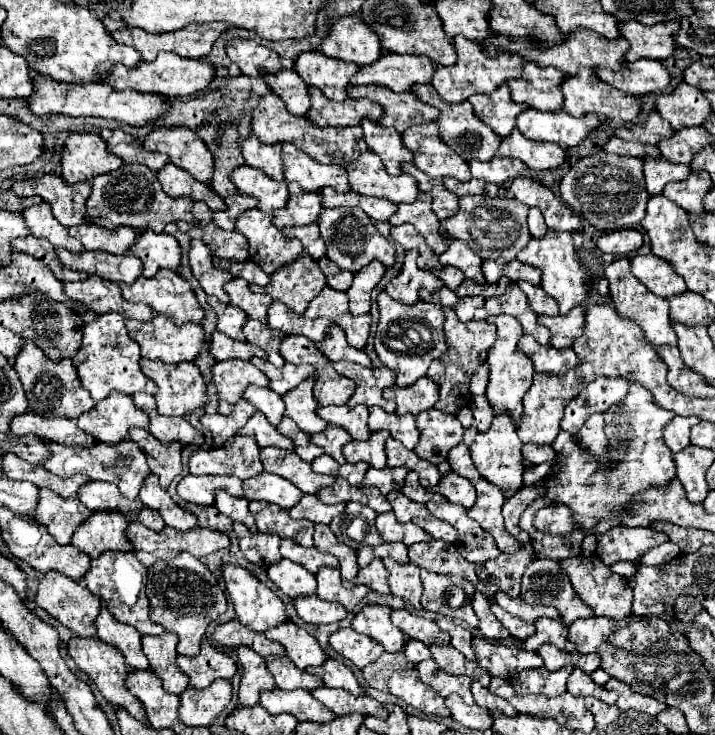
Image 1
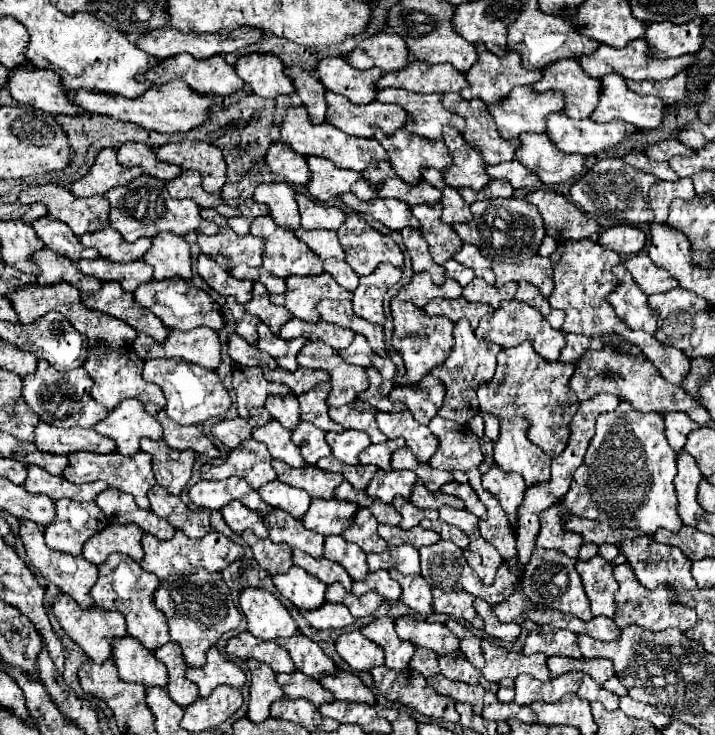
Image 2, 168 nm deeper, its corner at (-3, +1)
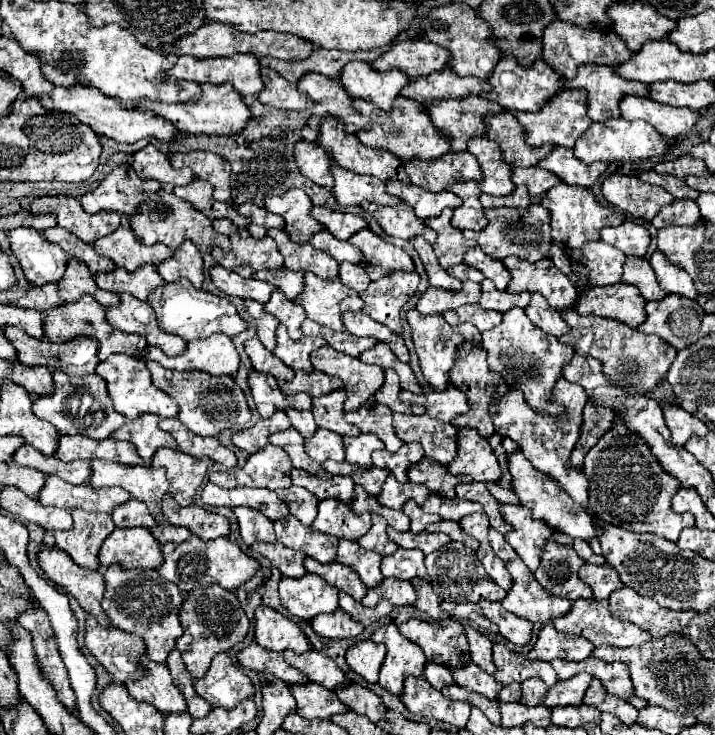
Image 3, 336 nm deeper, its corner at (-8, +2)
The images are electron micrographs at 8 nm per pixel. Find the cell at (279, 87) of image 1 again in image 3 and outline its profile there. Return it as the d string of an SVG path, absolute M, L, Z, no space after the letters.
M310 72L300 78L298 90L304 92L310 100L324 104L328 112L340 122L344 122L344 126L352 134L358 134L360 130L368 130L368 118L364 118L358 110L354 110L352 98L344 90L344 86L340 86L340 80Z

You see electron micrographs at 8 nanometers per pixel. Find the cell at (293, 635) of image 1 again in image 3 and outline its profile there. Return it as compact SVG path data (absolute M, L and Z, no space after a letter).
M286 650L284 658L292 668L304 672L310 682L316 682L326 690L336 690L350 684L344 672L336 666L336 662L332 662L326 654L318 650L308 650L306 654L296 654L292 650Z

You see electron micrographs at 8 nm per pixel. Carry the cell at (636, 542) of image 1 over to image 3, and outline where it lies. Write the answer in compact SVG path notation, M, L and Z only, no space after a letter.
M514 452L508 460L510 464L510 474L512 474L512 488L518 494L520 502L532 510L532 518L546 522L548 526L554 526L556 530L570 534L572 538L582 538L582 540L590 540L596 536L596 528L592 524L592 516L586 514L586 510L576 504L562 488L556 480L544 476L542 472L538 472L536 468L530 466L530 462L524 458L524 454Z

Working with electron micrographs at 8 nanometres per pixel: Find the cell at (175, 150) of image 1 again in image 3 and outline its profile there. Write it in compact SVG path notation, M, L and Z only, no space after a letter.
M188 152L172 154L170 162L174 168L188 166L200 180L206 180L214 186L214 198L218 202L230 200L230 166L222 156L212 152Z

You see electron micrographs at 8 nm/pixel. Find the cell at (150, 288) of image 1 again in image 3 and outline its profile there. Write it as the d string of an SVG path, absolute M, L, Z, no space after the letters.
M184 278L172 284L160 286L154 294L150 294L148 302L152 304L156 312L158 326L168 334L176 334L184 338L186 342L196 340L196 338L208 338L210 334L216 334L216 332L228 334L232 338L248 328L248 324L240 318L240 314L236 312L236 306L228 298L210 294L206 290L196 290L192 282Z

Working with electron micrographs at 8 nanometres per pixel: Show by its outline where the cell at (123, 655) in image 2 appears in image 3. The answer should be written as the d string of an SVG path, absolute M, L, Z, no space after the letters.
M144 656L144 670L148 676L140 680L126 682L126 690L134 700L142 700L152 704L164 716L168 714L184 714L186 702L180 690L172 684L170 670L166 664L156 664Z

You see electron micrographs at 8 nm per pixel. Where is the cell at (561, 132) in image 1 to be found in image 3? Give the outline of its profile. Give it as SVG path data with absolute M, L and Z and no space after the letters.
M624 118L618 120L606 120L606 122L594 122L582 138L576 140L574 154L578 160L592 164L592 162L622 162L622 160L648 160L648 158L660 158L668 152L668 142L648 126L648 122L628 122Z

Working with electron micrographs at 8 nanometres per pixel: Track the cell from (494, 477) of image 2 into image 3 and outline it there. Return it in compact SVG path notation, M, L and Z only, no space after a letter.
M500 506L504 518L514 526L514 532L506 534L506 542L514 548L514 552L524 560L524 564L534 572L540 564L540 552L548 542L550 528L544 522L534 520L532 512L526 506Z

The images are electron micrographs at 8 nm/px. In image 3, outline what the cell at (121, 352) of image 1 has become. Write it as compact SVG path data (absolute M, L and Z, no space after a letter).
M112 354L104 362L100 362L100 366L96 368L96 374L100 374L106 380L110 398L114 400L114 408L120 410L120 414L124 414L126 418L138 418L140 414L156 414L160 418L174 418L178 414L176 400L172 400L168 394L164 394L150 382L150 374L144 360L130 358L124 354Z

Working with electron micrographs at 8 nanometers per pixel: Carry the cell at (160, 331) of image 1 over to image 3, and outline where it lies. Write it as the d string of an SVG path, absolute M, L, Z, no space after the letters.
M226 334L188 342L182 356L166 356L162 350L148 346L144 360L156 360L170 370L204 370L216 376L236 376L240 366L240 356Z

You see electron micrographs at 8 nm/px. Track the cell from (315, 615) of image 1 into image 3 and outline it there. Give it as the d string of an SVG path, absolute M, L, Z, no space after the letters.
M336 610L332 614L320 614L316 616L310 626L314 628L314 632L322 638L332 638L332 640L340 640L340 638L356 638L362 634L364 626L360 626L360 622L354 622L344 610Z

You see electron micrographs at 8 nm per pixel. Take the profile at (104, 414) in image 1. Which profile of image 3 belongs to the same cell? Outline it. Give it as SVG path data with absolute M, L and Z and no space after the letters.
M142 414L136 420L128 420L120 430L112 434L112 438L132 442L138 448L138 456L144 460L150 460L158 448L176 450L176 440L168 432L160 430L158 422L160 418L156 418L156 414Z

